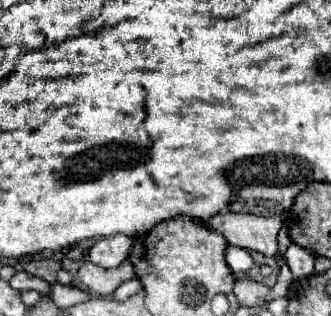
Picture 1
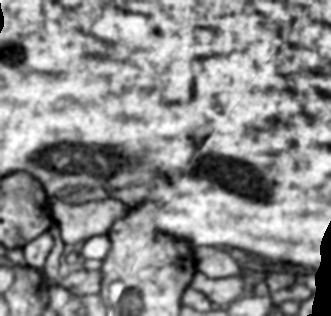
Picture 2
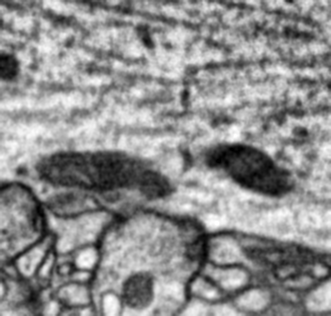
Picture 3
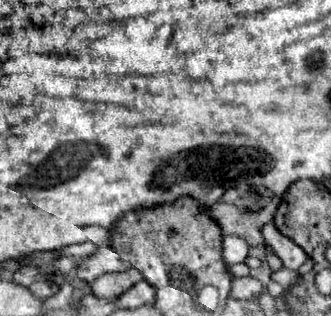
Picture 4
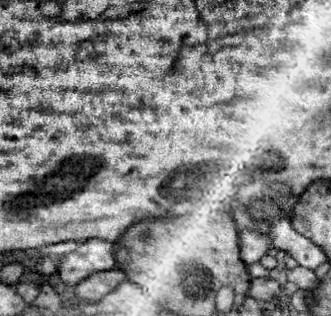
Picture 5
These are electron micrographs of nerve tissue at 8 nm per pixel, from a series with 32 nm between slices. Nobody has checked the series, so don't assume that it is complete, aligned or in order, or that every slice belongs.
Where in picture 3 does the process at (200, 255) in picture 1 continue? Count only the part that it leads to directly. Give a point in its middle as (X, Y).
(146, 259)

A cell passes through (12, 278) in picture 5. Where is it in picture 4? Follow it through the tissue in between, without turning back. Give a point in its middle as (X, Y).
(27, 275)

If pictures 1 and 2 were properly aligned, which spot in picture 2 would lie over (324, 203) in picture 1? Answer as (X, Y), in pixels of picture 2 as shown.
(14, 192)

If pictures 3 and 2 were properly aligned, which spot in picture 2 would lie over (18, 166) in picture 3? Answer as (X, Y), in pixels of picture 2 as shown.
(26, 155)

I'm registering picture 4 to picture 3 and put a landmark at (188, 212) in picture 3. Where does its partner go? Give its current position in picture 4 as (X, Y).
(130, 205)

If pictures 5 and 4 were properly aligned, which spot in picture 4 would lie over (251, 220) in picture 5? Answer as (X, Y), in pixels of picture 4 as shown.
(235, 220)

